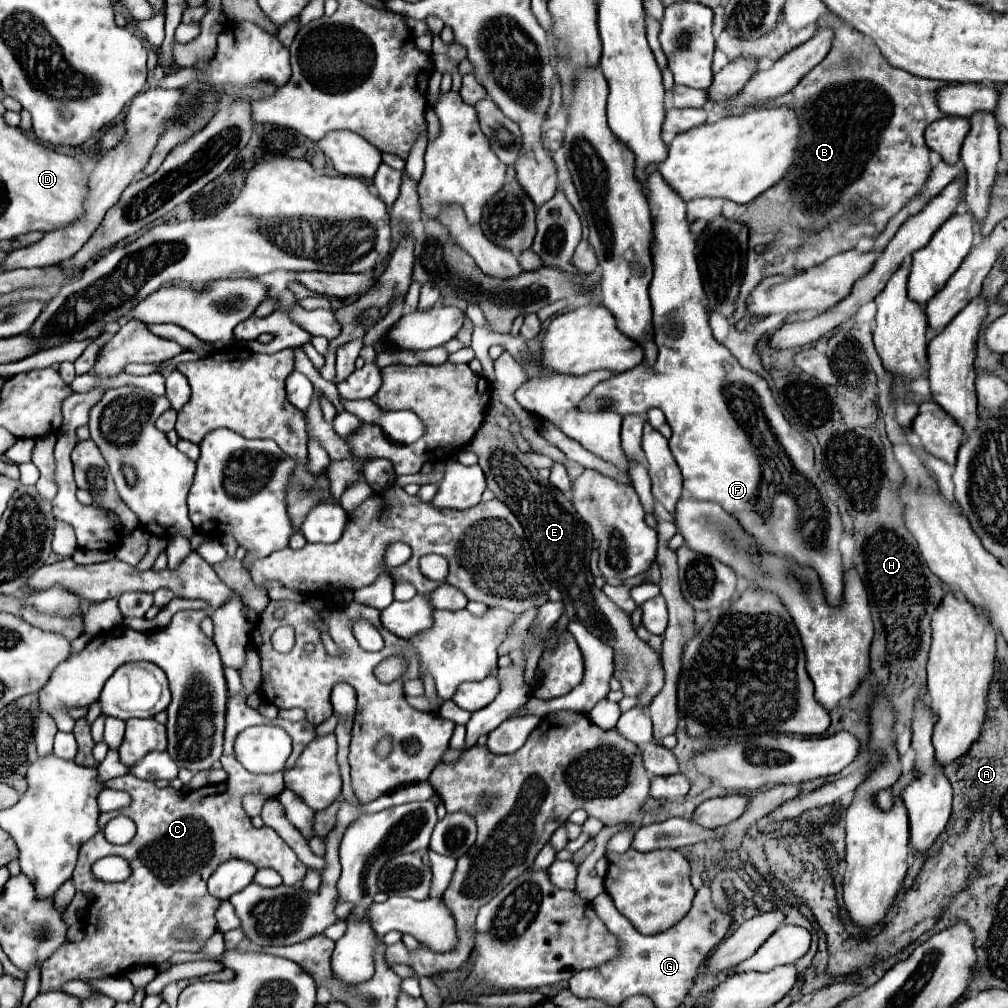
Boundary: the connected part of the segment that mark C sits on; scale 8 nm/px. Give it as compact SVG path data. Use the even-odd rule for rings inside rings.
M255 650L246 652L246 662L241 674L243 680L243 696L241 698L229 698L227 704L227 728L225 728L225 746L223 746L223 756L221 756L221 764L223 770L227 772L227 780L219 782L219 784L209 784L203 786L199 790L187 792L185 796L177 794L177 790L173 786L167 788L155 788L153 782L145 782L145 780L137 780L131 774L113 778L105 782L105 788L109 790L121 790L127 792L131 796L131 804L127 808L121 810L113 810L107 814L99 816L99 828L103 828L111 818L123 814L127 818L131 818L137 824L137 834L133 836L133 840L129 844L123 846L115 846L111 842L105 840L103 832L97 832L91 840L87 840L81 848L79 848L79 858L77 858L77 866L73 872L73 882L75 888L81 892L91 892L93 894L93 902L89 904L81 924L83 924L83 932L85 938L83 942L67 942L63 944L63 948L59 948L53 958L49 958L47 962L43 962L41 966L41 992L51 992L51 990L61 990L61 986L69 980L99 980L99 978L115 978L121 976L127 968L131 968L133 964L145 964L145 966L159 966L163 964L173 952L185 950L185 952L199 952L203 950L205 942L211 938L211 934L217 932L217 924L215 924L215 912L221 906L221 900L213 898L207 892L207 880L209 876L215 872L215 868L231 858L237 860L247 860L257 868L273 868L281 874L283 884L297 884L297 880L301 880L307 872L307 868L299 862L299 858L295 856L295 852L277 836L275 830L257 830L251 824L251 818L245 814L241 800L247 794L263 794L269 798L275 798L283 792L283 774L251 774L247 770L243 770L243 766L239 766L239 762L233 756L233 742L235 736L245 730L247 726L253 724L265 724L269 722L265 716L261 716L257 710L249 708L245 704L245 698L251 694L251 690L257 690L261 684L261 665L260 657ZM105 856L121 856L127 858L129 866L131 866L131 876L123 882L103 882L99 878L93 876L91 866ZM175 926L189 926L197 932L195 942L175 942L171 932Z

